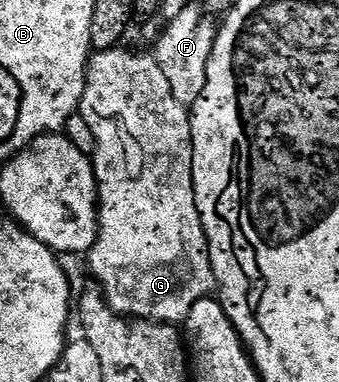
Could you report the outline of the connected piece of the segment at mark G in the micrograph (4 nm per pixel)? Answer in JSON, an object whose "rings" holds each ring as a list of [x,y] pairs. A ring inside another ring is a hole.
{"rings":[[[116,47],[114,49],[100,49],[92,52],[91,56],[87,58],[87,78],[85,79],[85,91],[83,98],[79,104],[79,113],[83,115],[85,122],[89,123],[92,128],[92,133],[96,139],[95,152],[93,154],[93,164],[95,167],[95,182],[99,188],[99,236],[95,238],[93,247],[89,254],[91,260],[91,273],[96,277],[98,288],[102,289],[103,296],[107,298],[107,303],[110,305],[111,310],[118,313],[120,317],[128,319],[142,319],[144,321],[166,321],[168,323],[183,323],[189,315],[190,308],[193,303],[197,303],[203,297],[211,297],[213,290],[216,288],[215,276],[213,275],[213,267],[209,259],[209,243],[205,235],[205,227],[201,223],[201,215],[199,208],[195,202],[195,184],[193,183],[193,139],[191,138],[191,114],[188,106],[179,105],[177,99],[173,99],[173,91],[169,91],[169,82],[165,80],[165,75],[161,72],[161,67],[155,62],[154,56],[150,52],[147,53],[134,53],[131,49],[123,49],[124,47]]]}

